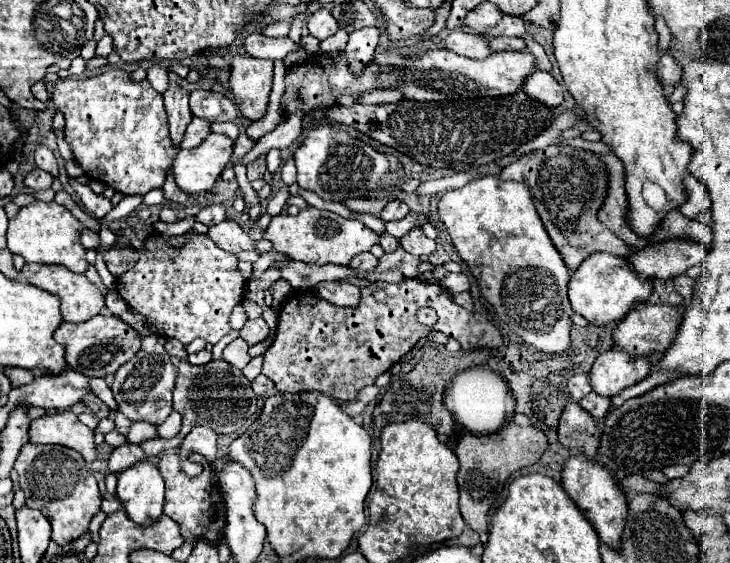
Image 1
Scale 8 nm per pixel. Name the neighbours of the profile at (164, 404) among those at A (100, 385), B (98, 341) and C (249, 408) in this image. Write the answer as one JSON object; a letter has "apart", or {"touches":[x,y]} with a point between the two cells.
{"A":{"touches":[113,395]},"B":{"touches":[131,357]},"C":{"touches":[174,382]}}

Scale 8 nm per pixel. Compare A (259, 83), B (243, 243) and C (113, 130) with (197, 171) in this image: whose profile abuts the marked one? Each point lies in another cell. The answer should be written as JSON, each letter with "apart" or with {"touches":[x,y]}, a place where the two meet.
{"A":"apart","B":"apart","C":{"touches":[188,148]}}

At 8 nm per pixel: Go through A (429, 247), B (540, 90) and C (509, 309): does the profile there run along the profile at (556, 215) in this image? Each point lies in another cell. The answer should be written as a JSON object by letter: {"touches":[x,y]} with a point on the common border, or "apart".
{"A":"apart","B":"apart","C":{"touches":[539,218]}}

